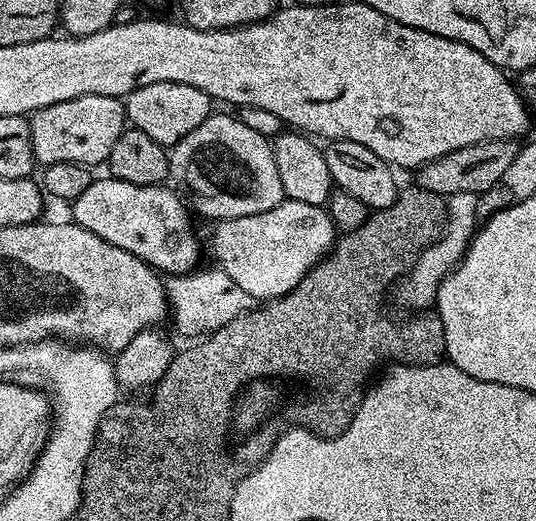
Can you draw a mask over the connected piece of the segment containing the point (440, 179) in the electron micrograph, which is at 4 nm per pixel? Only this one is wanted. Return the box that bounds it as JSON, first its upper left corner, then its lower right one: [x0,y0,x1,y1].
[416,140,518,198]

